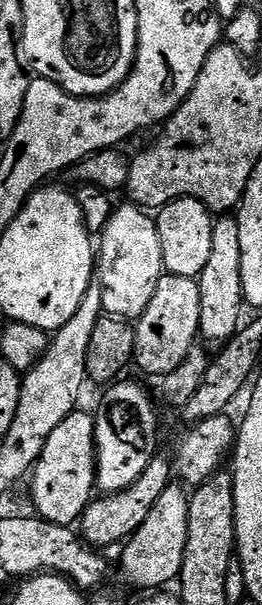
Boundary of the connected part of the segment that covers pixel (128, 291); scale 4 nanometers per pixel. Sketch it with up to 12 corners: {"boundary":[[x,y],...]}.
{"boundary":[[115,206],[96,251],[103,312],[134,321],[164,273],[157,218]]}

